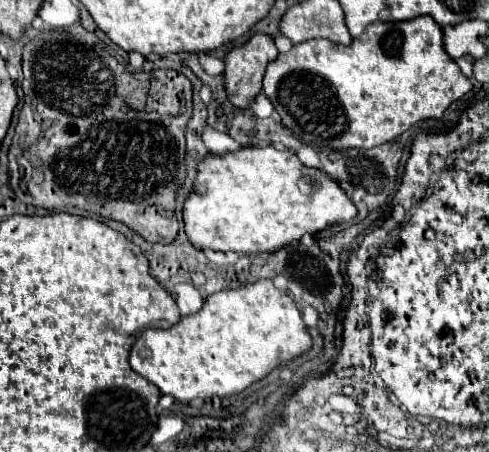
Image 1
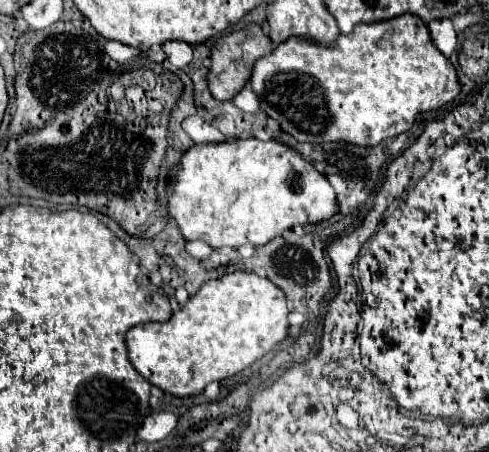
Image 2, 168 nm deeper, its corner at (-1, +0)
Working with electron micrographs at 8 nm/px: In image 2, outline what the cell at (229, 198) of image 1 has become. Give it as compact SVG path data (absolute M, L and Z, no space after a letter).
M238 138L222 144L196 144L182 156L178 170L172 176L168 214L176 220L186 240L202 240L212 248L238 248L244 244L264 246L266 242L272 242L272 238L292 230L296 224L306 226L330 220L338 214L338 200L328 178L292 148L276 140L264 142L258 138Z

